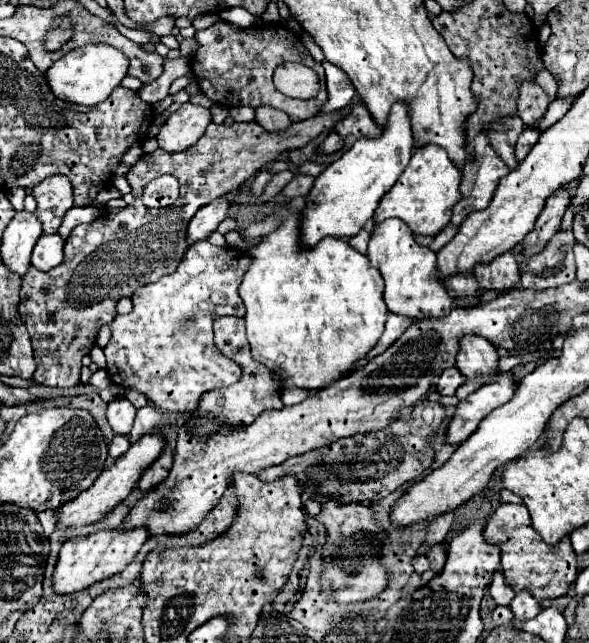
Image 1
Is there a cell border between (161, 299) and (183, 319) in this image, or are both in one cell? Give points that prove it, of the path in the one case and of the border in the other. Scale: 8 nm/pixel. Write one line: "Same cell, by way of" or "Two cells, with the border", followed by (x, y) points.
Same cell, by way of (177, 307)

